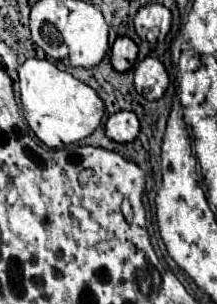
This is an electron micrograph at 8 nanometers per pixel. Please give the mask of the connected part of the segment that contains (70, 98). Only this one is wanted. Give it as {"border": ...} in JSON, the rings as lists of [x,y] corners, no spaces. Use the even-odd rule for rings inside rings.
{"border":[[[29,58],[19,66],[19,92],[29,128],[49,148],[65,148],[93,134],[105,114],[105,106],[91,86],[59,70],[49,60]]]}

